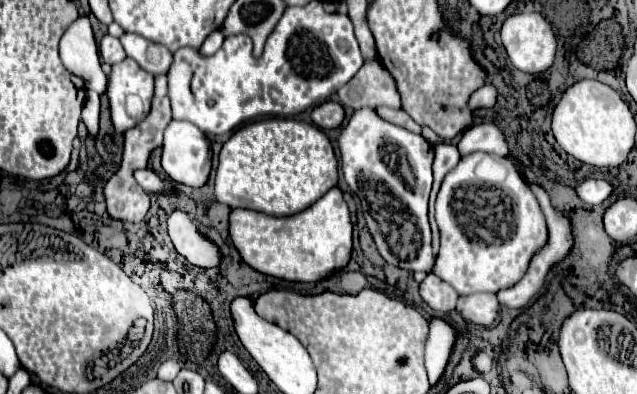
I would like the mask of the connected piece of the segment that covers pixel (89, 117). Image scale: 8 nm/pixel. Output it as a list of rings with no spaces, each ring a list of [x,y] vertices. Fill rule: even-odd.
[[[87,97],[85,99],[81,121],[85,123],[89,135],[95,137],[99,131],[99,97]]]

